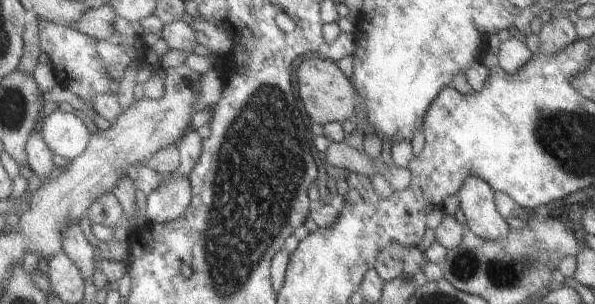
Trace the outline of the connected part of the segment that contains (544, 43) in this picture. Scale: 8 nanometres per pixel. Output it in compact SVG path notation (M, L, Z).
M560 16L542 25L537 37L538 49L547 54L560 50L577 39L574 24Z

